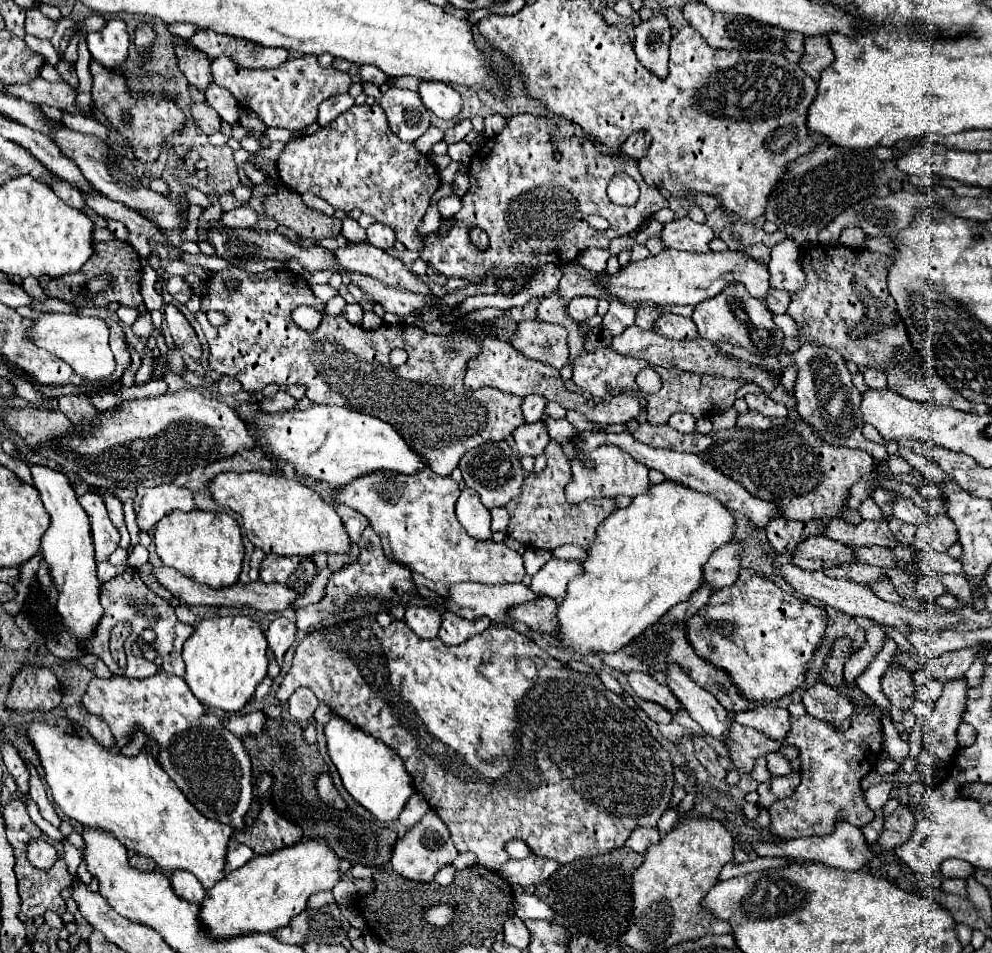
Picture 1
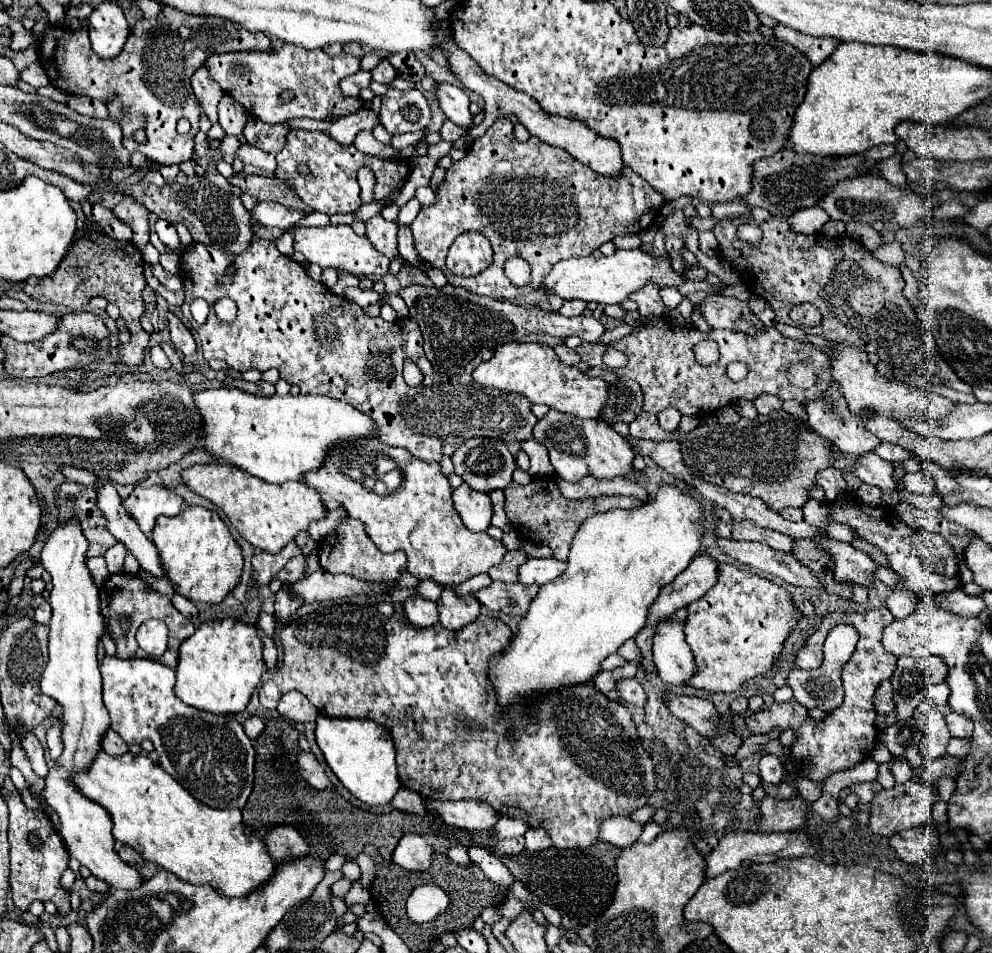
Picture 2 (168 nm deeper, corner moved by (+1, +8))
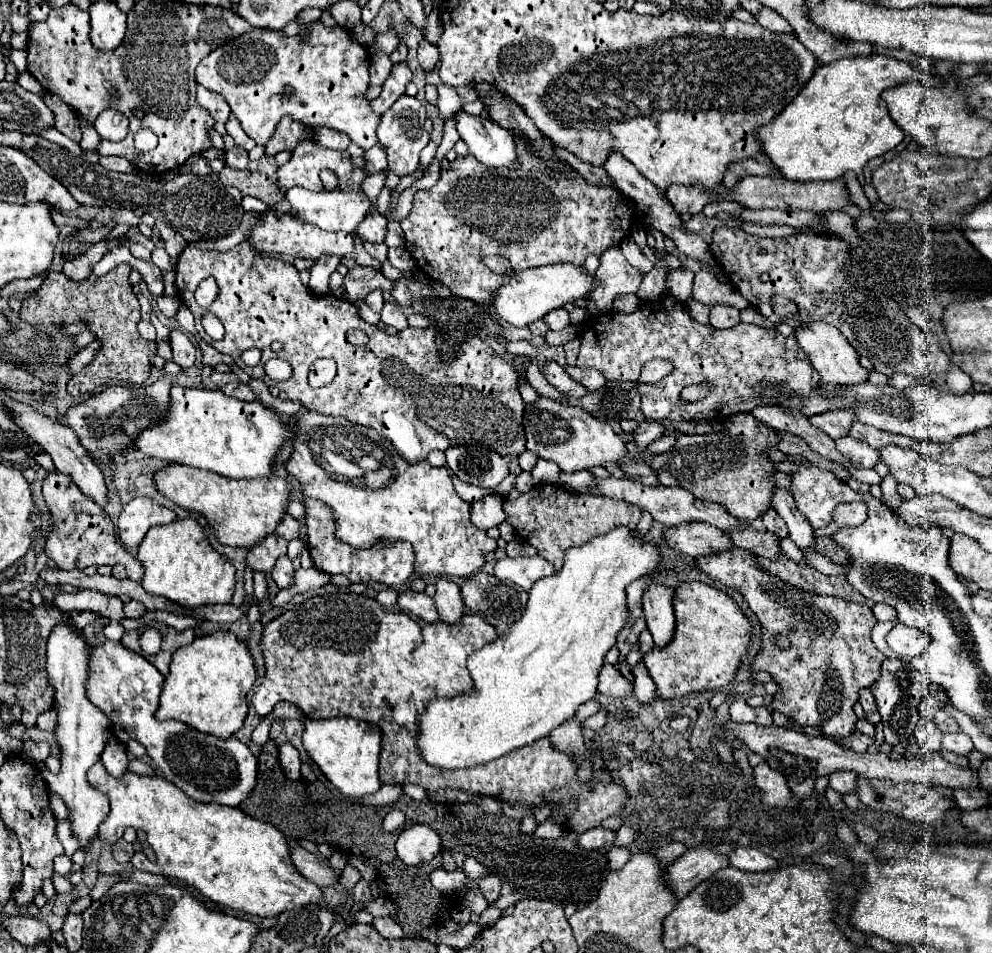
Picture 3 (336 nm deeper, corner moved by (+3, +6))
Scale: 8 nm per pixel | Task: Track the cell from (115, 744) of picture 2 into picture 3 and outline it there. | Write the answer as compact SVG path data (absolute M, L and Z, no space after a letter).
M110 739L110 743L106 745L104 753L100 755L102 765L106 767L106 771L112 777L120 777L122 773L128 771L128 757L126 757L126 747L122 743L118 743L116 739Z

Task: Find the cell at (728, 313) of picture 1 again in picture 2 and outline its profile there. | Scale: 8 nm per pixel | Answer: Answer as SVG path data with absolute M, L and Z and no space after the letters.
M708 295L700 305L700 315L712 329L730 329L746 335L758 335L764 331L764 323L754 315L746 301L726 295Z

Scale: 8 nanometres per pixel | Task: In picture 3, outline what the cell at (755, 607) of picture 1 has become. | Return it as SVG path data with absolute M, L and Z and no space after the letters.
M682 583L674 593L674 613L676 613L676 627L674 637L668 645L662 649L652 647L644 657L644 667L648 675L656 683L656 699L678 699L692 691L714 691L724 685L730 685L734 681L736 669L740 665L740 659L748 655L748 633L750 633L750 621L746 615L738 609L738 605L722 591L706 585L706 583Z

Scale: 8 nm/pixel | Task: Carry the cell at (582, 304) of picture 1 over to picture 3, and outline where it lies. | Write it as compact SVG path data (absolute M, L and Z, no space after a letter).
M554 309L554 311L550 311L550 313L544 317L544 323L548 325L548 329L560 331L560 329L564 329L564 327L570 325L568 311L566 311L566 309Z

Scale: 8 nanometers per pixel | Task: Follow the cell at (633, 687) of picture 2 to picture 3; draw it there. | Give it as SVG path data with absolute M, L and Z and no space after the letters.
M604 663L598 673L598 691L602 695L612 695L612 697L630 697L634 687L620 675L620 671L614 665Z

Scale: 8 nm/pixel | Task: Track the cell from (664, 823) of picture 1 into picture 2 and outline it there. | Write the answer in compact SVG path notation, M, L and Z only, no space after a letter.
M652 821L652 823L648 823L648 825L644 827L644 831L642 831L642 835L640 835L640 841L642 841L642 843L650 843L660 831L662 831L662 825Z

